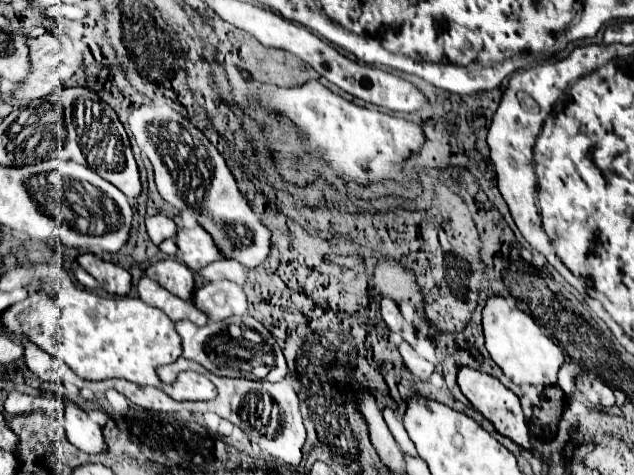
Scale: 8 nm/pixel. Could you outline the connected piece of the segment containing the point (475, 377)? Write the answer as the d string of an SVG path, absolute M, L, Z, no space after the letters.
M460 367L458 369L458 385L462 389L462 393L470 399L470 403L476 407L476 411L480 411L492 425L494 429L512 439L514 443L518 443L520 447L524 447L526 451L534 453L532 449L532 443L528 441L528 425L526 425L526 417L522 413L522 407L520 407L520 399L510 391L506 389L498 379L494 379L492 375L486 375L486 373L480 373L476 369L470 369L470 367Z

